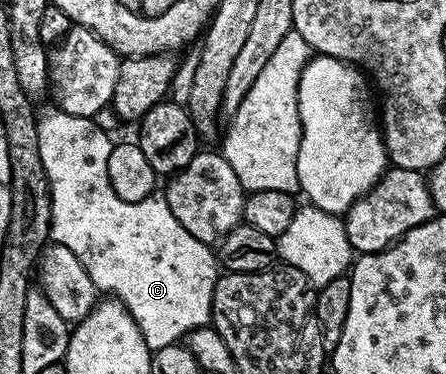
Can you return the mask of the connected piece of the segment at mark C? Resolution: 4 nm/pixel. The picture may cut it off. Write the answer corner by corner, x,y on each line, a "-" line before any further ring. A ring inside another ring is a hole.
52,110
38,117
39,125
37,126
37,146
41,150
41,166
45,166
45,174
49,182
51,191
51,235
50,239
57,244
64,244
69,250
77,256
77,261
81,262
85,270
88,271
89,278
95,284
100,293
108,297
120,300
129,310
129,314
137,322
138,329
141,330
145,342
154,352
157,349
163,349
167,345
178,343
188,333
197,328
206,328
212,323
211,307
213,306
213,296
215,284
221,275
221,265
213,251
212,245
201,242
173,218
173,210
169,210
169,202
166,195
152,194
147,196
141,202
125,202
117,198
113,186
109,182
109,154
113,147
113,140
109,132
98,125
95,118
89,116
70,116
58,110

